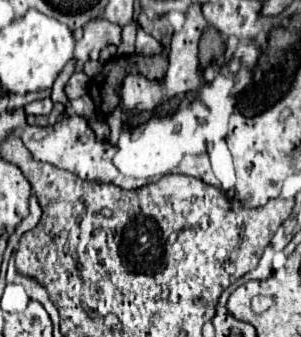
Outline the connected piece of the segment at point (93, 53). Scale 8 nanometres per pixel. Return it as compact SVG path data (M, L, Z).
M98 16L94 20L88 22L88 26L84 28L84 38L80 42L76 42L76 72L82 70L82 64L88 60L98 60L100 52L106 46L118 46L120 44L120 26L118 24L110 24L106 18Z

